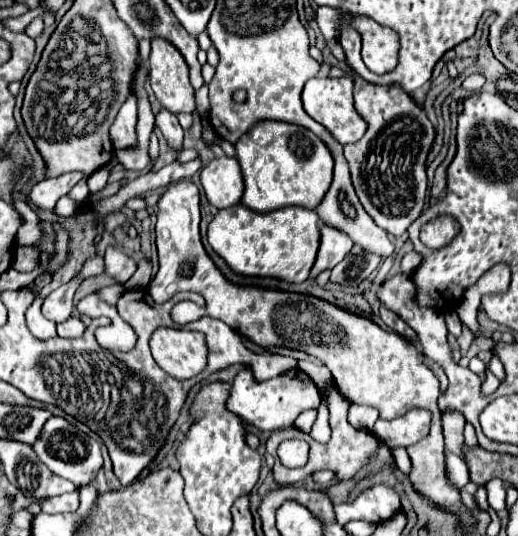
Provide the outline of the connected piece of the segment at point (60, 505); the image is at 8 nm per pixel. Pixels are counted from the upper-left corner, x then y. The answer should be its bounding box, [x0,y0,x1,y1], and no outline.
[39,490,79,514]

